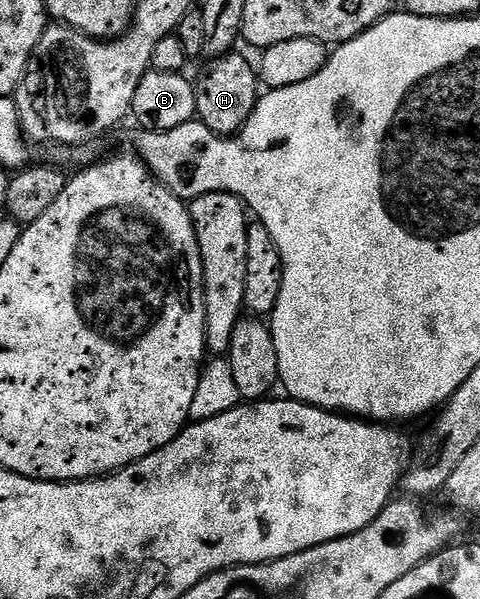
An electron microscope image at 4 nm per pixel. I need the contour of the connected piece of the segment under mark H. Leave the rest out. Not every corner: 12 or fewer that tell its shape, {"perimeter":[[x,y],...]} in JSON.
{"perimeter":[[243,54],[212,58],[195,81],[196,120],[240,133],[257,106]]}

